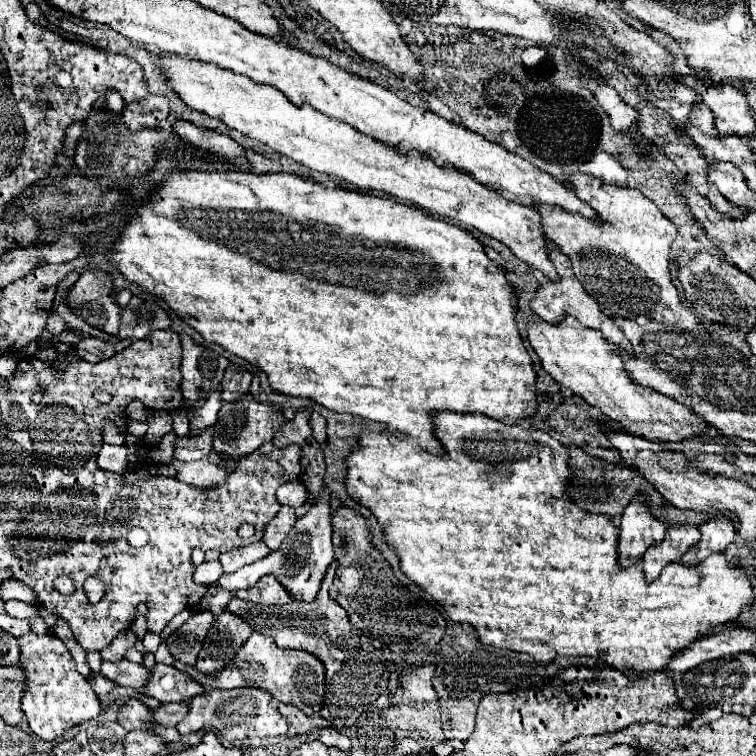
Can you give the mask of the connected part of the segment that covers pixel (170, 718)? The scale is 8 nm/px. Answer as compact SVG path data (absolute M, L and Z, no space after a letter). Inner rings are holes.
M187 701L183 703L161 703L157 709L151 709L153 723L161 727L175 727L187 711Z

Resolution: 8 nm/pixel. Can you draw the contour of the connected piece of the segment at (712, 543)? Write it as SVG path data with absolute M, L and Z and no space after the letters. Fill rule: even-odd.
M713 517L701 523L701 541L687 551L681 561L685 565L695 565L701 563L705 557L717 551L725 551L727 545L735 539L735 527L733 521L727 517Z

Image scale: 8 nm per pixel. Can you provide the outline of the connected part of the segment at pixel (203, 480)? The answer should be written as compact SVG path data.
M175 459L175 471L177 471L177 479L191 483L195 487L211 487L217 485L219 481L225 481L225 477L229 475L225 469L209 463L207 459L199 459L199 461L179 461Z

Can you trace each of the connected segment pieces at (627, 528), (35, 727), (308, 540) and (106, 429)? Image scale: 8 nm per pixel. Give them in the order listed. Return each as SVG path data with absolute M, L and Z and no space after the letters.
M637 493L631 499L631 503L625 507L625 513L621 515L621 525L619 527L621 527L621 535L619 535L619 563L621 563L621 567L629 567L637 559L641 559L649 545L655 545L655 543L663 541L665 531L667 531L667 525L651 513L649 505L645 503L643 493Z
M29 632L19 637L21 647L21 667L27 671L27 689L23 695L23 713L29 721L31 733L45 741L59 739L73 725L97 717L101 711L101 703L87 683L75 669L75 661L67 653L63 641L53 634L37 634Z
M323 485L323 495L319 495L319 503L313 503L313 507L297 519L295 527L289 531L287 539L283 541L283 547L279 551L271 551L267 557L245 565L241 569L237 569L235 573L225 573L221 575L221 579L217 581L221 587L225 587L227 591L235 593L240 589L253 587L259 581L261 575L273 573L283 587L289 589L289 593L295 599L301 601L313 601L317 597L317 591L321 587L321 579L329 567L329 563L333 561L333 543L331 543L331 491L327 485Z
M107 419L107 423L103 425L103 443L121 445L125 441L125 431L121 431L115 423L111 423L111 419Z

